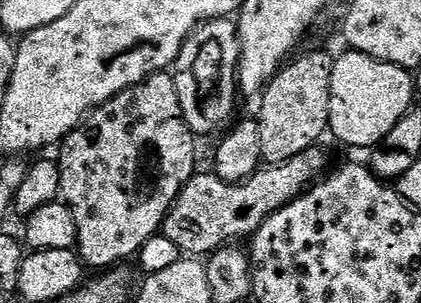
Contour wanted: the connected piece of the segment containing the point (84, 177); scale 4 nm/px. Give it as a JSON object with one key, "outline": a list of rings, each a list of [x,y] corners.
{"outline":[[[165,70],[155,72],[150,78],[143,80],[141,84],[130,86],[126,90],[122,90],[122,94],[118,94],[114,98],[110,98],[110,102],[106,102],[102,106],[98,106],[92,112],[89,112],[84,118],[83,124],[77,126],[68,137],[59,145],[58,163],[60,165],[60,173],[62,174],[62,186],[60,194],[63,203],[74,214],[74,222],[78,226],[78,238],[76,239],[76,248],[81,260],[89,269],[100,268],[96,270],[108,270],[119,260],[128,260],[139,253],[143,244],[150,239],[151,236],[157,235],[163,229],[164,220],[168,217],[169,210],[172,209],[172,203],[178,198],[180,191],[184,189],[184,184],[190,182],[190,178],[196,175],[198,165],[196,165],[196,143],[198,137],[195,132],[190,130],[190,126],[186,122],[186,118],[182,114],[182,106],[178,102],[178,86],[176,85],[176,77],[171,71]]]}

